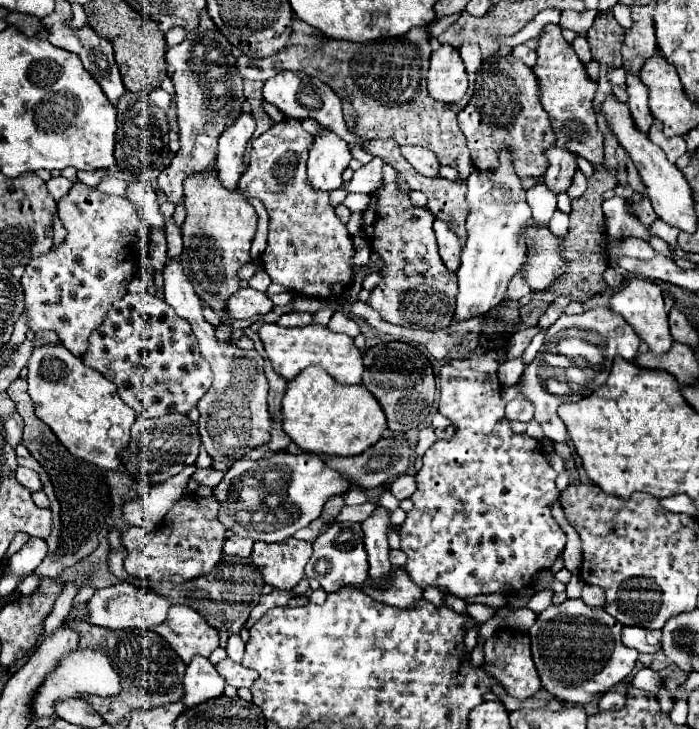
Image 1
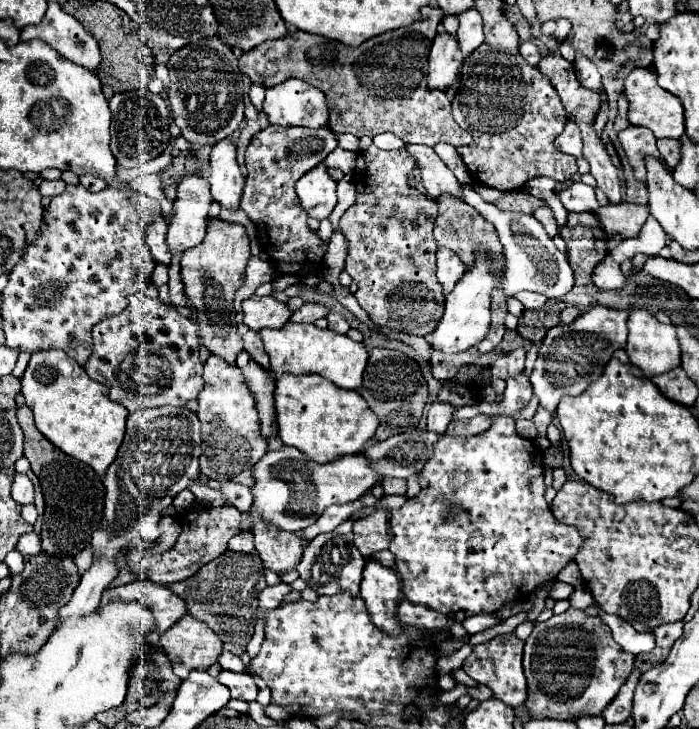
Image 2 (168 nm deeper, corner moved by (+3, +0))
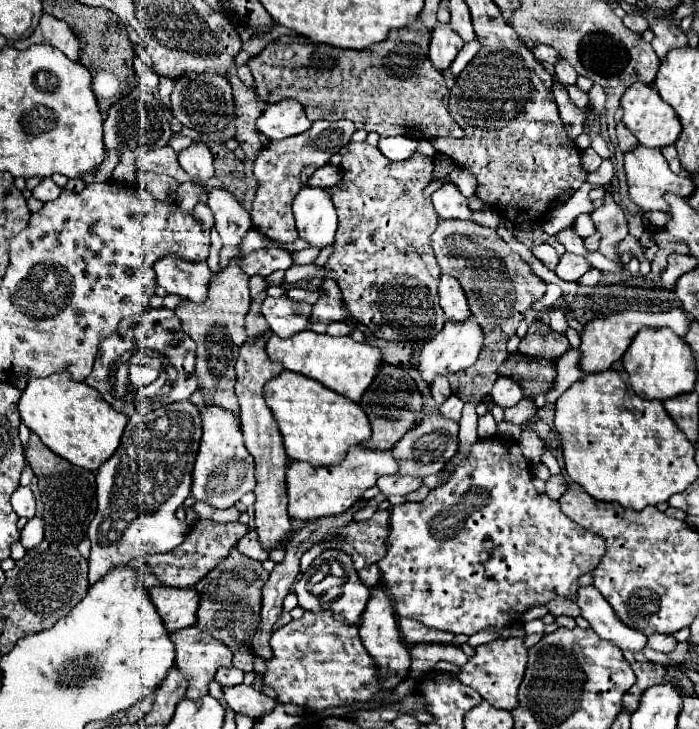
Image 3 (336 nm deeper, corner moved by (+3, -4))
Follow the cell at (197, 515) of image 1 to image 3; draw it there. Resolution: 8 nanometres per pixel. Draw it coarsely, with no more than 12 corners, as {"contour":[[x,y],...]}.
{"contour":[[200,519],[174,551],[147,556],[168,587],[192,587],[248,533]]}

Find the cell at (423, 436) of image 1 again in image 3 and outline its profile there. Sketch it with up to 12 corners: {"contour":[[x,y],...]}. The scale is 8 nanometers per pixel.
{"contour":[[456,395],[440,407],[440,415],[460,421],[462,403]]}

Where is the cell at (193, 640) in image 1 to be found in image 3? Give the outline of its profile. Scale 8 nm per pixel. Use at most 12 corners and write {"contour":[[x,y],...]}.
{"contour":[[196,625],[170,633],[186,697],[208,695],[232,651]]}

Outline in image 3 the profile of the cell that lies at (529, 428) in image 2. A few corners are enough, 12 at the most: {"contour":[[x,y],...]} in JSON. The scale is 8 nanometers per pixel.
{"contour":[[524,431],[518,447],[540,465],[544,443],[534,431]]}

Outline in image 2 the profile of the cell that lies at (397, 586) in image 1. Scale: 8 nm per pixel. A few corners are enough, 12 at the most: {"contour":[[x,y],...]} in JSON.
{"contour":[[408,599],[398,603],[402,625],[444,629],[446,615]]}

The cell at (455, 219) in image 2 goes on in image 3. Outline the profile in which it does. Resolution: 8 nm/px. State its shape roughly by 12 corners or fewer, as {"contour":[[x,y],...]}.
{"contour":[[440,221],[440,271],[484,331],[454,395],[491,394],[506,343],[546,283],[496,231]]}

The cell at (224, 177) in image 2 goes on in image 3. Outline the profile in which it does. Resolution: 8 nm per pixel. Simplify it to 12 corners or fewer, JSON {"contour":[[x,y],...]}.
{"contour":[[210,191],[220,269],[242,259],[252,219],[230,191]]}

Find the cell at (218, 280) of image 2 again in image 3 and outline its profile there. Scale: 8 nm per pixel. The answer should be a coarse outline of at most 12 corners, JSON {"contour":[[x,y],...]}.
{"contour":[[234,261],[202,305],[176,315],[198,345],[204,405],[240,415],[234,393],[246,341],[248,275]]}

